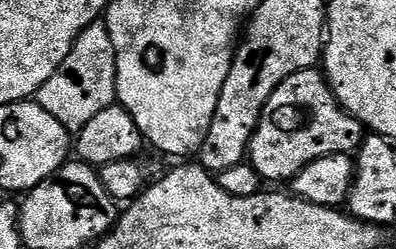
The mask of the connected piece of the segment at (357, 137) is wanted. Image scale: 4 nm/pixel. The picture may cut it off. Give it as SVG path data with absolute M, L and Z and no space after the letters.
M320 69L300 70L267 100L249 141L248 161L266 183L292 180L307 164L332 154L352 155L367 137L361 121L337 103L337 97Z

